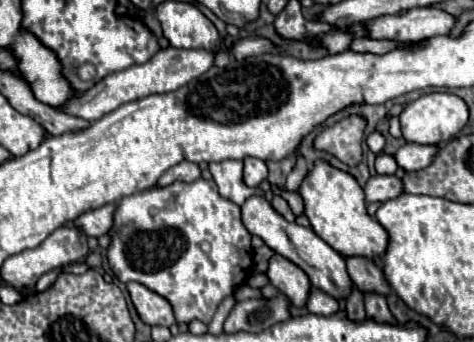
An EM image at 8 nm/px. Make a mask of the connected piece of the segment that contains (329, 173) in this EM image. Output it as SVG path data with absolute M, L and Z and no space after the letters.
M317 161L313 171L305 177L299 193L305 203L305 215L311 221L311 229L339 255L369 255L377 261L377 255L385 251L385 231L377 227L377 219L369 217L365 207L365 193L359 183L323 161Z

